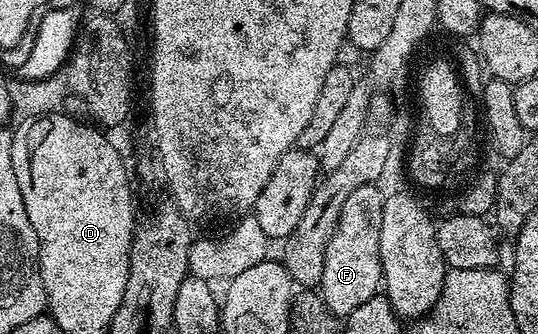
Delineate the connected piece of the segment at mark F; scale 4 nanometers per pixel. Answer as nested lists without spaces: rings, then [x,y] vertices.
[[[368,184],[347,194],[347,202],[343,202],[343,214],[339,214],[335,234],[329,239],[327,254],[323,258],[323,278],[319,285],[319,295],[330,312],[342,318],[349,316],[351,310],[363,306],[367,298],[378,295],[383,284],[379,226],[383,226],[385,196],[379,189],[377,184]]]

